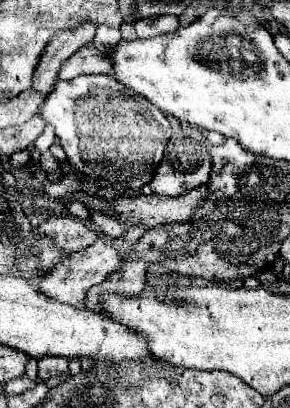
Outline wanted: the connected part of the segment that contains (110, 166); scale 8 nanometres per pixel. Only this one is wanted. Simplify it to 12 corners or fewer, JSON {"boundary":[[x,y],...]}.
{"boundary":[[105,74],[57,80],[39,106],[71,168],[141,190],[171,138]]}

